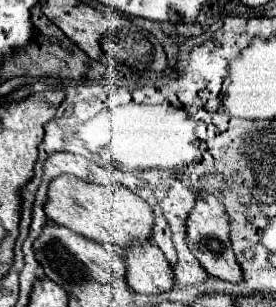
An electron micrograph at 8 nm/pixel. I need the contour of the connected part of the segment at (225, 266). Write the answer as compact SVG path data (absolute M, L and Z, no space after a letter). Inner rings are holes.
M200 192L196 196L196 204L186 218L186 244L210 276L240 282L240 266L234 258L232 244L228 242L228 216L224 214L224 206L208 192Z

